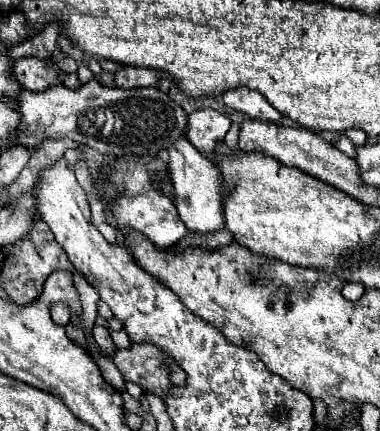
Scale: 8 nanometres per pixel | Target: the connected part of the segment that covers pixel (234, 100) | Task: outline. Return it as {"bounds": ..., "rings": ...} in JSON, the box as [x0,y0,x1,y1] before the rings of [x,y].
{"bounds":[222,86,282,122],"rings":[[[238,86],[236,90],[226,90],[222,94],[222,100],[228,108],[246,114],[252,120],[262,120],[262,122],[278,122],[282,116],[276,108],[270,106],[270,102],[256,94],[256,90],[248,90],[244,86]]]}

